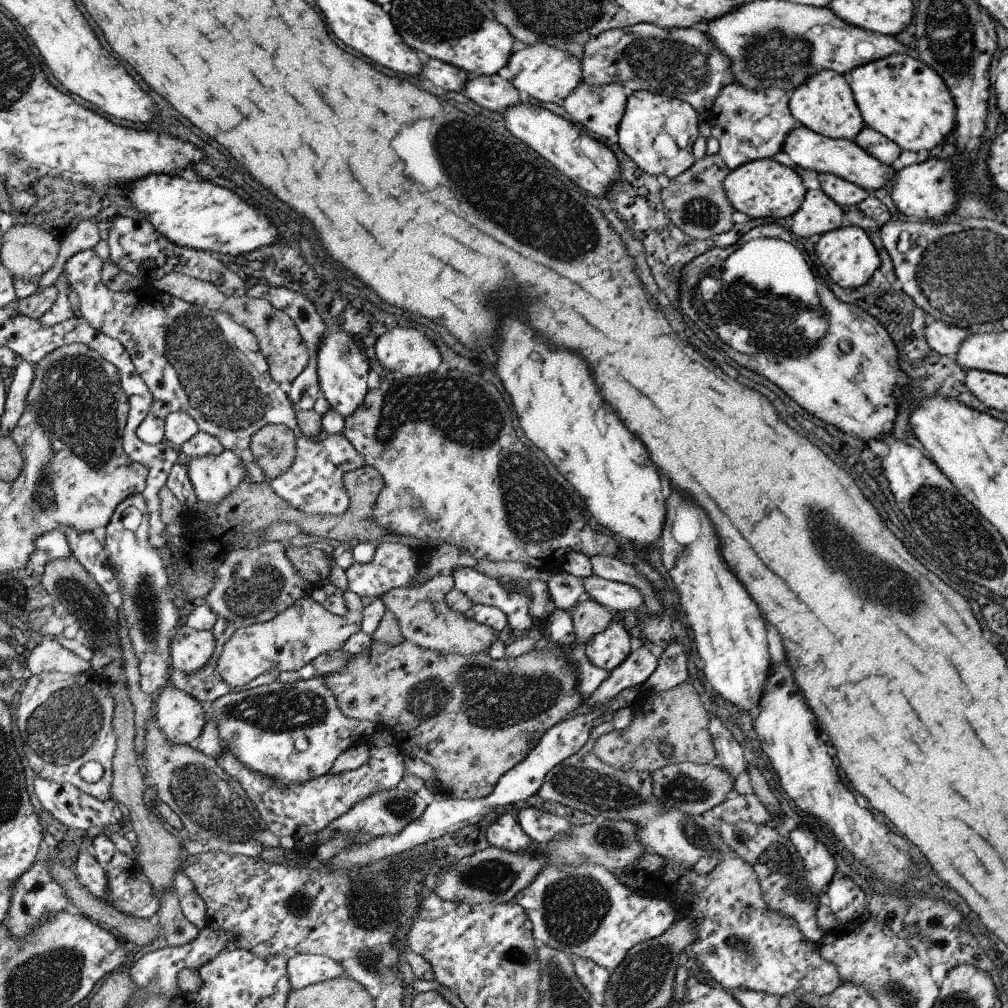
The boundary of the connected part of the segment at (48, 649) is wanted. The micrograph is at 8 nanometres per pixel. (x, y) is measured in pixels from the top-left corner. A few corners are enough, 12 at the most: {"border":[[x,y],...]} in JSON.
{"border":[[44,639],[24,659],[30,674],[77,675],[90,662]]}

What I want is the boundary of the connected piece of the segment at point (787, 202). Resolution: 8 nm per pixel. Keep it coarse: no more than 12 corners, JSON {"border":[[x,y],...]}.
{"border":[[758,159],[723,187],[736,211],[786,218],[807,189],[792,167]]}

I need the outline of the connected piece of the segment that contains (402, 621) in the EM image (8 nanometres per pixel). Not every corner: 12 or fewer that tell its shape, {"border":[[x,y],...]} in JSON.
{"border":[[450,578],[380,600],[405,640],[448,654],[488,653],[498,635],[452,610]]}

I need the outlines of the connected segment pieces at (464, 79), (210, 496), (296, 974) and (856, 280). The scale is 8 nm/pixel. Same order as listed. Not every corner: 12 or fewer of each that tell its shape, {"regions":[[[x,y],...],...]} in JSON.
{"regions":[[[425,57],[422,76],[438,88],[461,93],[464,70]],[[228,449],[191,458],[197,500],[218,506],[240,486],[244,462]],[[324,955],[287,961],[294,990],[346,975]],[[856,224],[820,236],[816,254],[842,288],[858,288],[880,268]]]}

